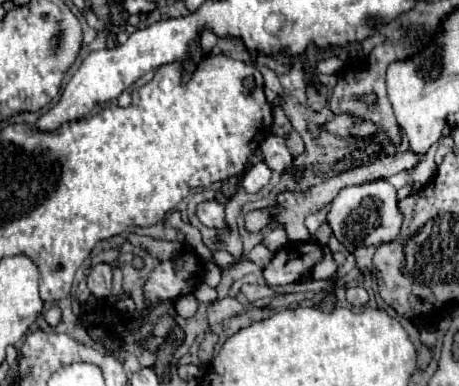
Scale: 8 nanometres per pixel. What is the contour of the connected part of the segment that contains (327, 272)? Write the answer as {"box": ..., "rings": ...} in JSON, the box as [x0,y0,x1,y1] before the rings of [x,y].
{"box":[311,247,337,279],"rings":[[[325,247],[325,259],[321,263],[315,265],[315,269],[311,271],[311,279],[331,279],[337,273],[337,263],[333,261],[331,251]]]}

